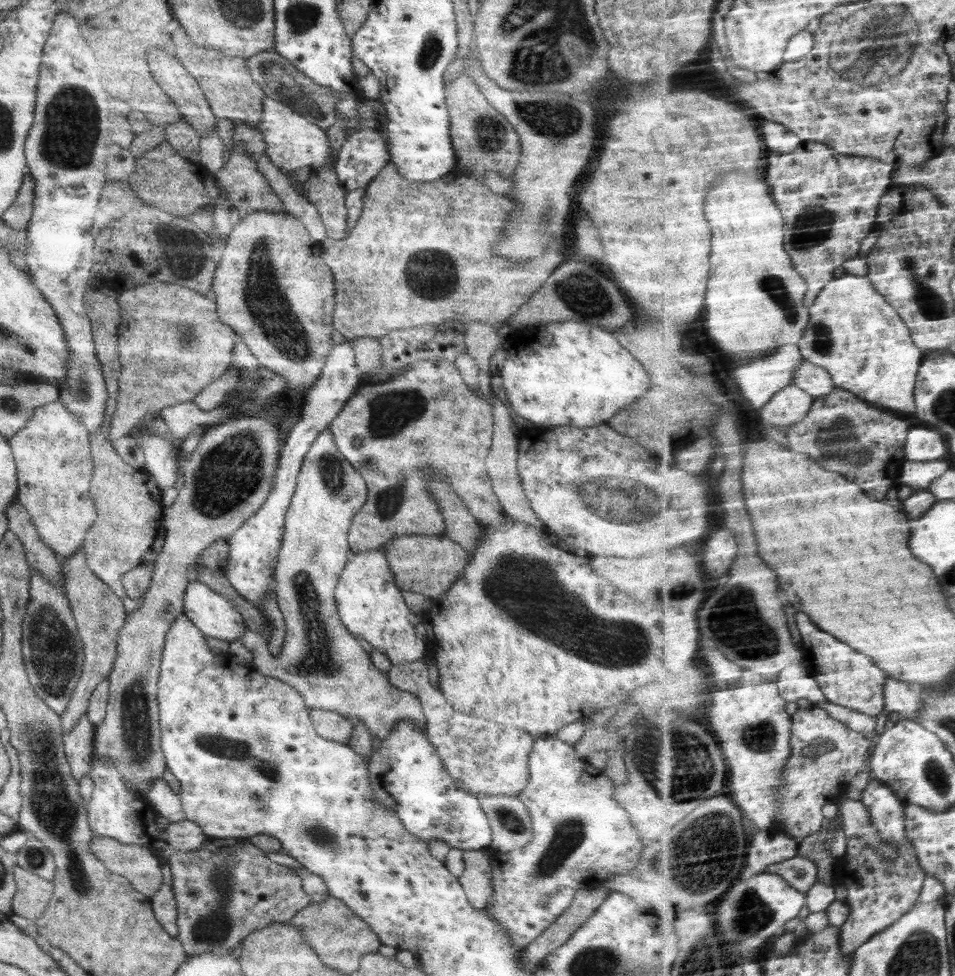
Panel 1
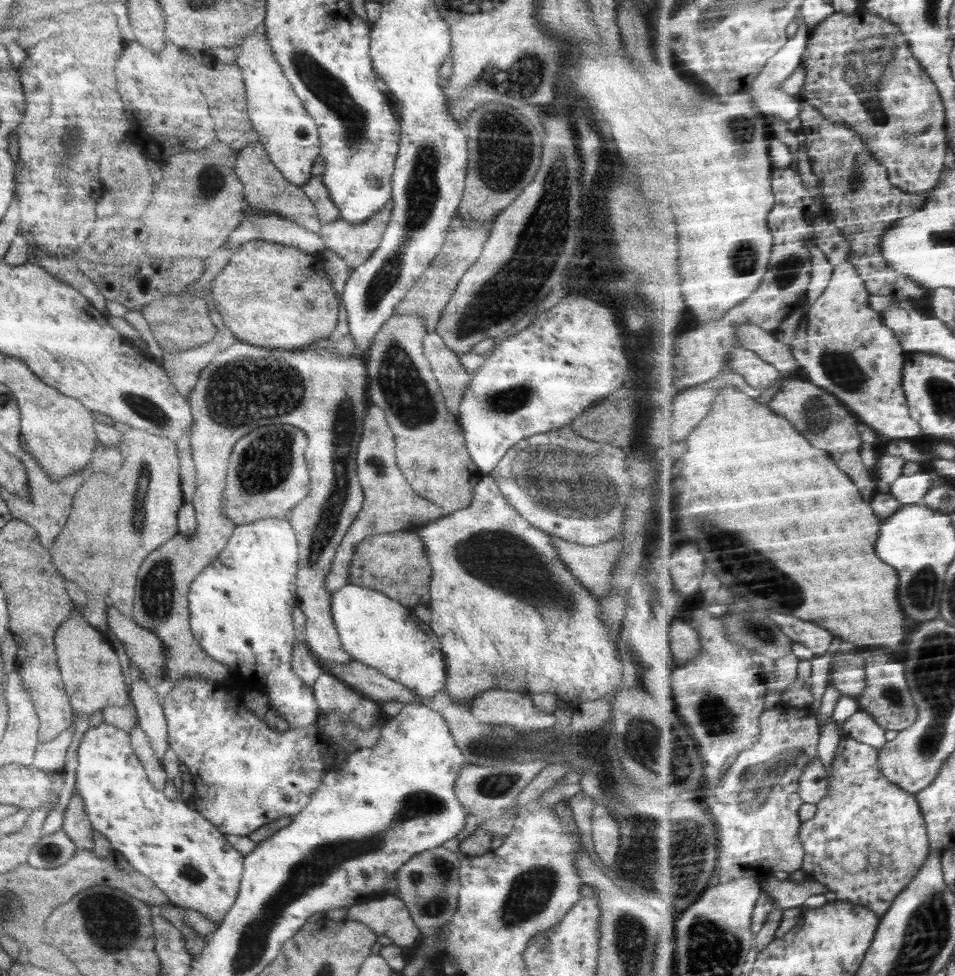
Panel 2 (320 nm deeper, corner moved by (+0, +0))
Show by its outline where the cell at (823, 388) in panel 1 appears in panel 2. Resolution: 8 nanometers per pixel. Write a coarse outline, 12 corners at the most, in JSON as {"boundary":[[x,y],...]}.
{"boundary":[[754,323],[737,332],[741,346],[775,364],[784,378],[803,370],[792,344]]}

